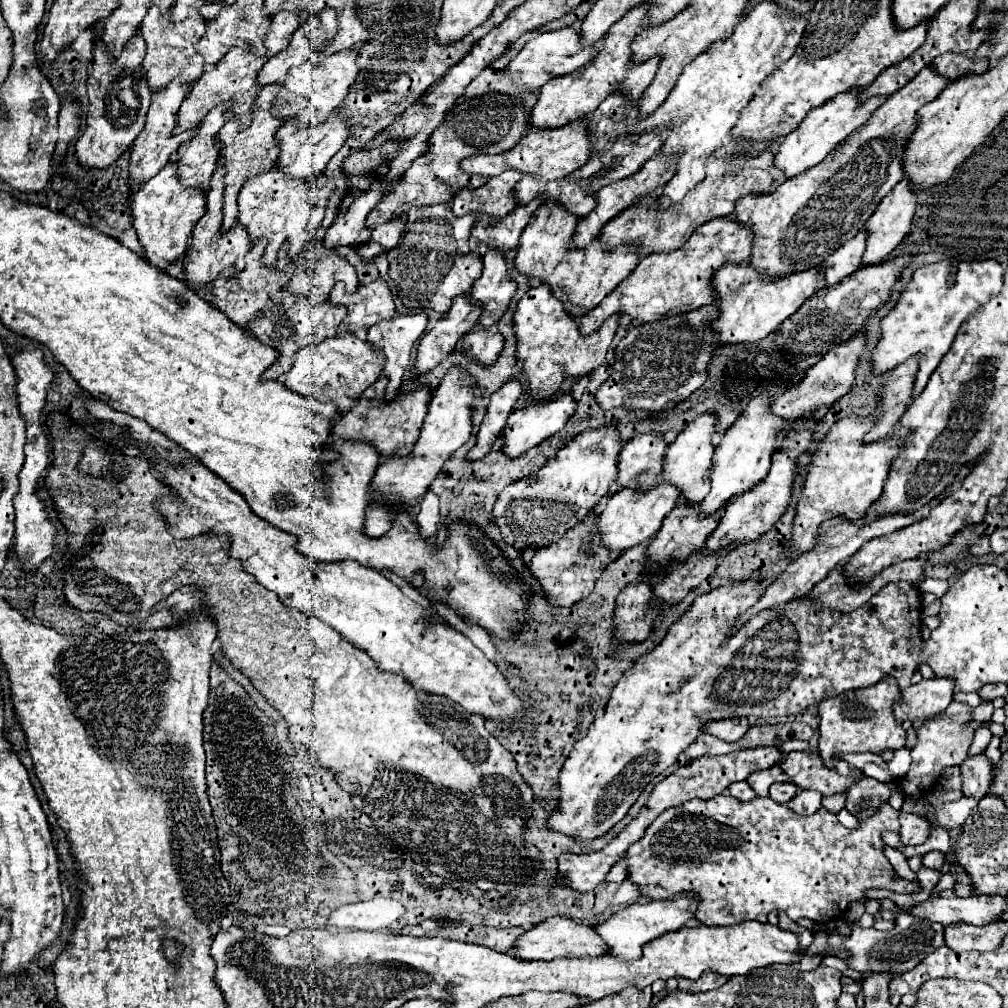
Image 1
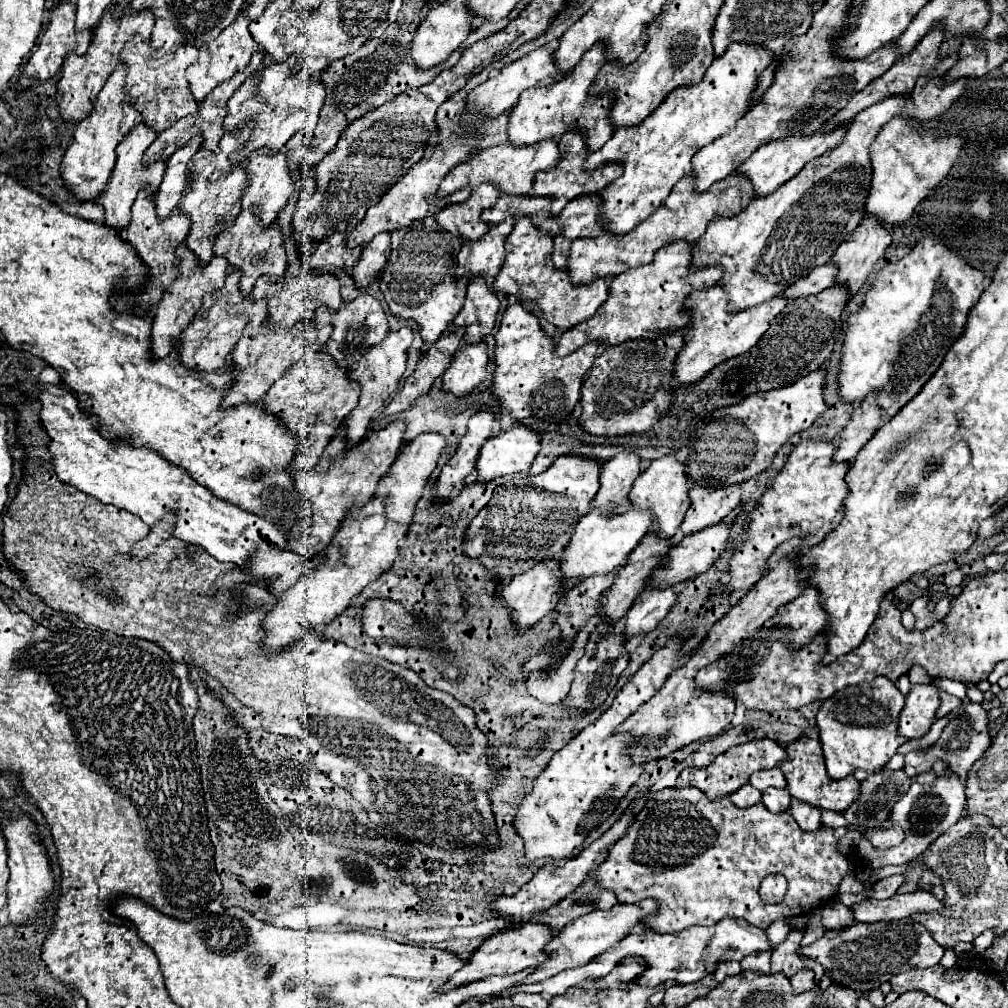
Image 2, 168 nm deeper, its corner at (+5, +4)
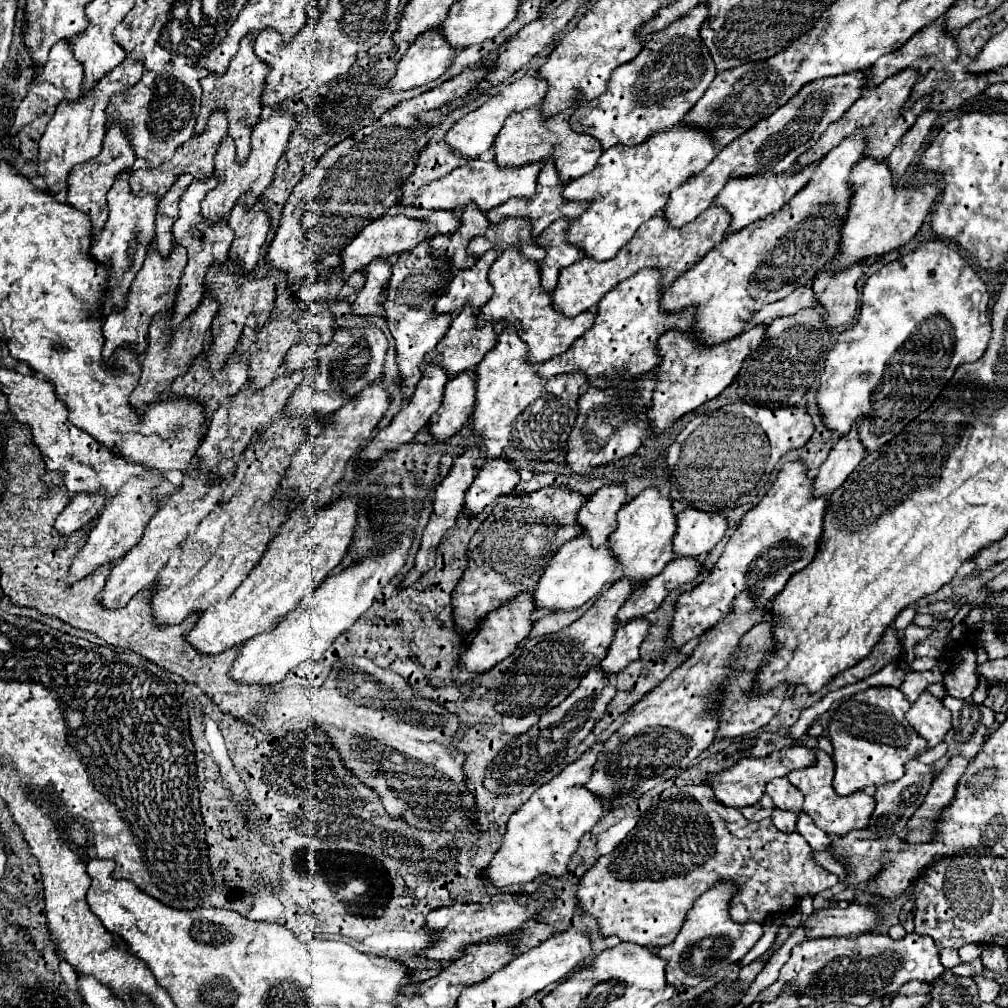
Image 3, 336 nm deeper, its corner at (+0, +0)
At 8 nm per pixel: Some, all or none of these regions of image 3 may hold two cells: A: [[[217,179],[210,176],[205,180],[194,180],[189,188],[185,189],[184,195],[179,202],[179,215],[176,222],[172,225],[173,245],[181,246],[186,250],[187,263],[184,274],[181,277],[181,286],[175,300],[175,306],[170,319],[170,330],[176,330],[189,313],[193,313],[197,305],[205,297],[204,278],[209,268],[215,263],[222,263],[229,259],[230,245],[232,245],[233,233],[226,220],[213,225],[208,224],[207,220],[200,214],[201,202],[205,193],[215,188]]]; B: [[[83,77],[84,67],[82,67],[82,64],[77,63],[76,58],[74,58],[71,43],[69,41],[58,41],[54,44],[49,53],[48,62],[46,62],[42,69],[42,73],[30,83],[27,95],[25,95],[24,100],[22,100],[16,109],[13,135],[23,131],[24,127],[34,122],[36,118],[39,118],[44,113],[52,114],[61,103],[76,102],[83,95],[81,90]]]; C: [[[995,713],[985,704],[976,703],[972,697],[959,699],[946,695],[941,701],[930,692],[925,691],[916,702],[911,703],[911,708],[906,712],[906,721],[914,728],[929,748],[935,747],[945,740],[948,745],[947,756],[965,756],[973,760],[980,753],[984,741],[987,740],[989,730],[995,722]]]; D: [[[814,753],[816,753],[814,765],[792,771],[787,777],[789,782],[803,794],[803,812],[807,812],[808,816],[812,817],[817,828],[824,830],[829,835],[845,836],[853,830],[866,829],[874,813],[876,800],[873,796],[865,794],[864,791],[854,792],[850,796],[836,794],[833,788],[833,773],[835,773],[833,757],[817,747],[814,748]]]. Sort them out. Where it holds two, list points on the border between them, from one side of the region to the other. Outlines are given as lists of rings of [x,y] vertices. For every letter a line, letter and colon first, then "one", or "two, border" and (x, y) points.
A: one
B: one
C: two, border (942, 701), (950, 713), (950, 726), (945, 734), (945, 739)
D: one

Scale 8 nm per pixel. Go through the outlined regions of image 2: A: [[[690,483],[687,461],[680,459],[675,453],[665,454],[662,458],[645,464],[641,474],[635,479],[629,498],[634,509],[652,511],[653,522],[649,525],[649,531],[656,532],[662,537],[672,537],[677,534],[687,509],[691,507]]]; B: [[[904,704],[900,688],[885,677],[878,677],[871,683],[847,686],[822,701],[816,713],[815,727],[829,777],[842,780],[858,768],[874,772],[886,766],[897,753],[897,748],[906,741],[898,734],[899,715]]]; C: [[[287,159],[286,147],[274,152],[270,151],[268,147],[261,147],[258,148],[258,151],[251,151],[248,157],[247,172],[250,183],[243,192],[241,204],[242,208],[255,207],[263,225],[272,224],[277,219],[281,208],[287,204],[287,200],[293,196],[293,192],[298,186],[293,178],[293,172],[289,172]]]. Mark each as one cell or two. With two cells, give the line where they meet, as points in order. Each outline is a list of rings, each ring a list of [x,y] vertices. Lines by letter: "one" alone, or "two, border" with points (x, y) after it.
A: one
B: one
C: one

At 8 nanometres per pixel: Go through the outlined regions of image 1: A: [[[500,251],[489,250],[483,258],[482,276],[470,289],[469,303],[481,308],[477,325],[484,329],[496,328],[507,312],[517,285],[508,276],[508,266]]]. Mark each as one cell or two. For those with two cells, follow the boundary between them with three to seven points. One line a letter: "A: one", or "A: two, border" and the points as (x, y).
A: one

